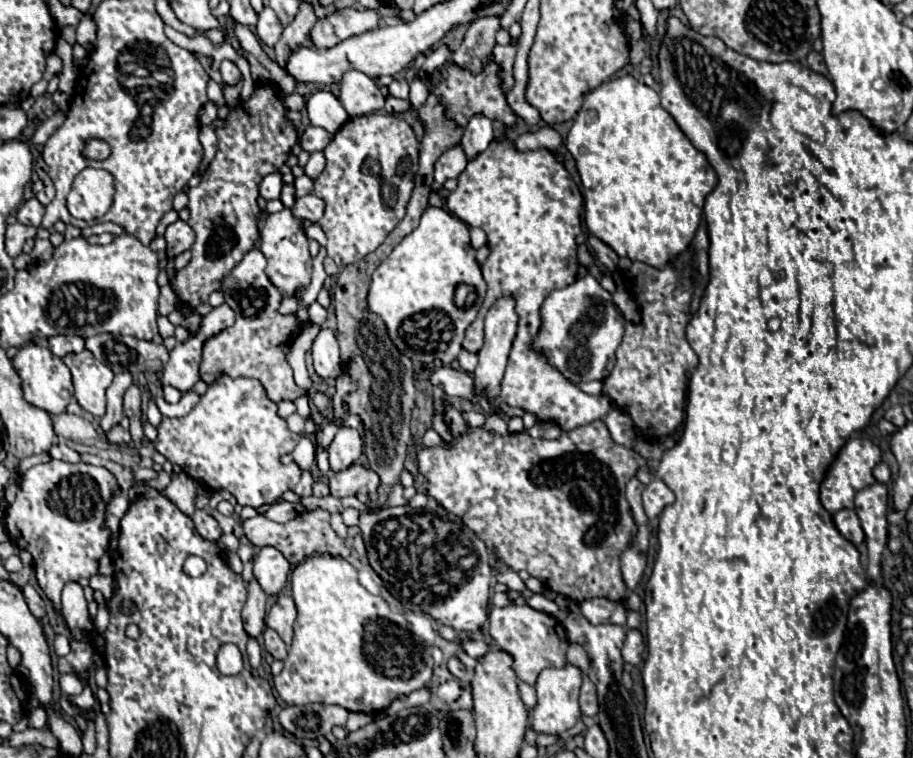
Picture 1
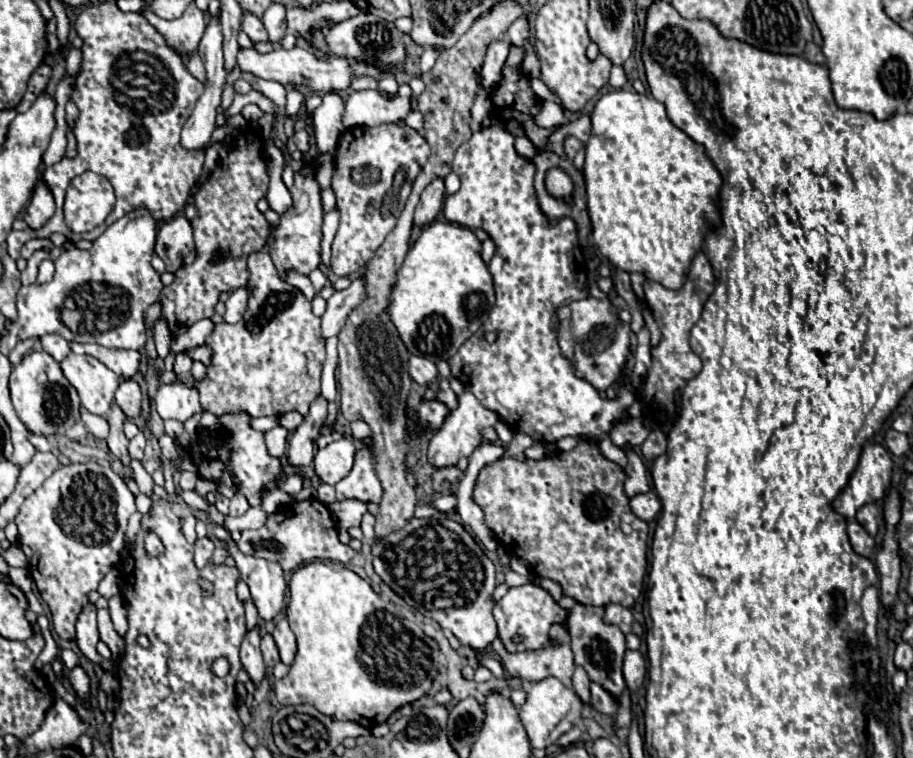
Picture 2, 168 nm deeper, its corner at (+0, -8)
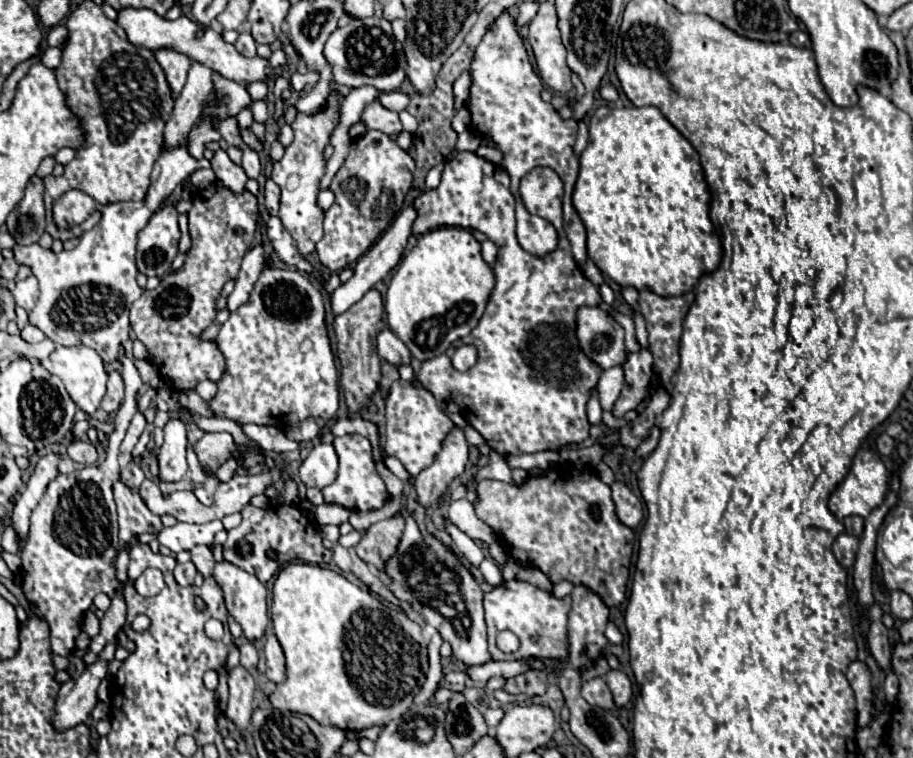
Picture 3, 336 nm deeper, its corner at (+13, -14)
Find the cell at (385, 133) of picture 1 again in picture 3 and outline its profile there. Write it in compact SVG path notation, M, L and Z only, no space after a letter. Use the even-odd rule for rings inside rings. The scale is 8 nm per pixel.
M369 130L359 140L351 142L351 154L335 174L329 190L335 194L335 204L325 212L325 236L317 242L319 262L331 270L341 272L361 258L387 224L395 218L411 188L415 160L399 144L377 130Z

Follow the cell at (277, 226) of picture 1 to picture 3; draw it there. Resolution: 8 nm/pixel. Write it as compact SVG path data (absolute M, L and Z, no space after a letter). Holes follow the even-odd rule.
M331 94L331 112L321 112L319 116L297 116L291 124L295 132L295 140L289 148L285 148L285 156L273 164L271 180L281 188L281 208L279 218L285 230L297 242L299 254L307 258L315 244L323 238L323 212L317 208L319 180L325 172L323 148L329 144L329 134L335 128L339 118L339 94Z

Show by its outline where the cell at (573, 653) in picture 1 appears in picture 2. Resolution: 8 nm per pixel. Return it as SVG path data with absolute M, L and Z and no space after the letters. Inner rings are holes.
M576 666L572 682L574 682L574 692L578 694L582 704L590 706L590 678L588 678L588 674L586 674L586 670L582 666Z

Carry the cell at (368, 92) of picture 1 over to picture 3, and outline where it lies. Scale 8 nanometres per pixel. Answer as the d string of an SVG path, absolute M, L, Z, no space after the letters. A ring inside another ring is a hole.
M375 98L371 104L367 104L363 108L359 122L365 124L367 130L379 130L379 132L385 132L389 136L395 136L395 134L401 132L399 116L395 112L383 108L379 98Z

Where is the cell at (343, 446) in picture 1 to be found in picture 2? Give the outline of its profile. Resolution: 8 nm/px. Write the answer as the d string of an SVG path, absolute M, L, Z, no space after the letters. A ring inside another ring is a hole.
M346 436L330 442L326 448L320 448L314 456L314 468L318 478L326 484L340 482L352 470L354 454L356 448Z

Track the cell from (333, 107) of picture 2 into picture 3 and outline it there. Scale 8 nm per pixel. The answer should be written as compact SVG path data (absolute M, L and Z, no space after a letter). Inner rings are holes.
M323 72L319 86L311 94L307 94L305 98L299 98L299 102L295 104L297 110L301 114L307 114L307 116L313 116L317 112L323 112L327 108L327 104L329 104L329 96L331 96L329 86L331 86L331 82L333 82L331 72Z

